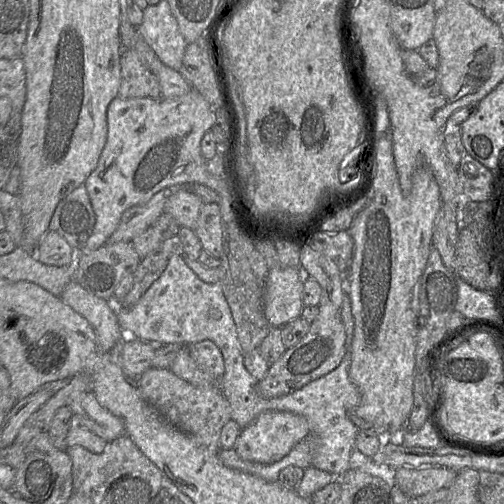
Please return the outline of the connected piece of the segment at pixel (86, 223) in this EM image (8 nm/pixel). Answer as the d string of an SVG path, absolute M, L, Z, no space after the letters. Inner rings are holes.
M83 183L59 201L50 219L48 230L56 231L63 236L77 252L91 234L95 220Z

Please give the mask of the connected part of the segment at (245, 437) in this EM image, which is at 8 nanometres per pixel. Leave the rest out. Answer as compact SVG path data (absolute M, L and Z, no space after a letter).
M266 411L241 429L234 448L243 460L270 464L285 457L295 445L305 440L309 434L310 427L303 416L286 411Z

